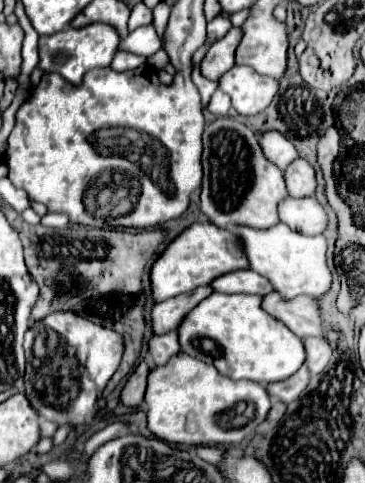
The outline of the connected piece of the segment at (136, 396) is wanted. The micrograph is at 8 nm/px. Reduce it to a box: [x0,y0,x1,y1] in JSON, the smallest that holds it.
[120,362,148,408]

